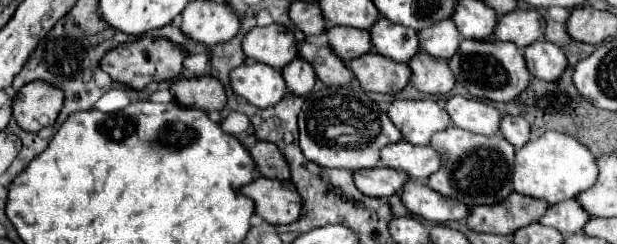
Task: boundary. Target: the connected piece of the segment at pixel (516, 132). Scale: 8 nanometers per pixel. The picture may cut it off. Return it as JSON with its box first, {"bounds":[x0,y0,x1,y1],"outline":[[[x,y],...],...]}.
{"bounds":[501,115,531,147],"outline":[[[505,115],[501,119],[501,133],[513,147],[523,147],[531,137],[531,127],[523,117]]]}

